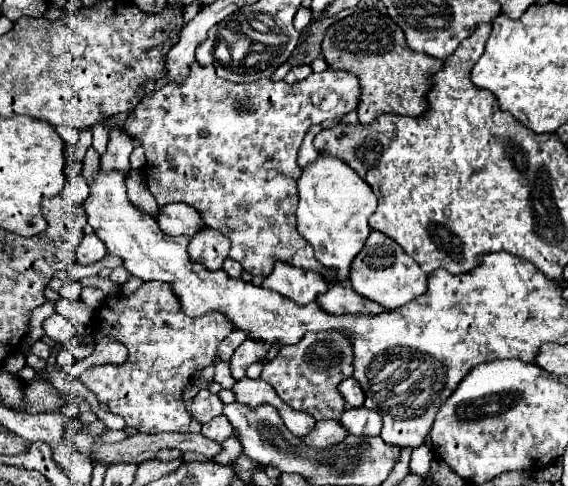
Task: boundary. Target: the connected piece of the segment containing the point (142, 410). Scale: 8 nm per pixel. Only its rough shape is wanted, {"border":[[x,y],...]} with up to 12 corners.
{"border":[[172,284],[108,296],[92,328],[128,360],[80,374],[146,434],[188,432],[196,368],[234,330],[186,316]]}

